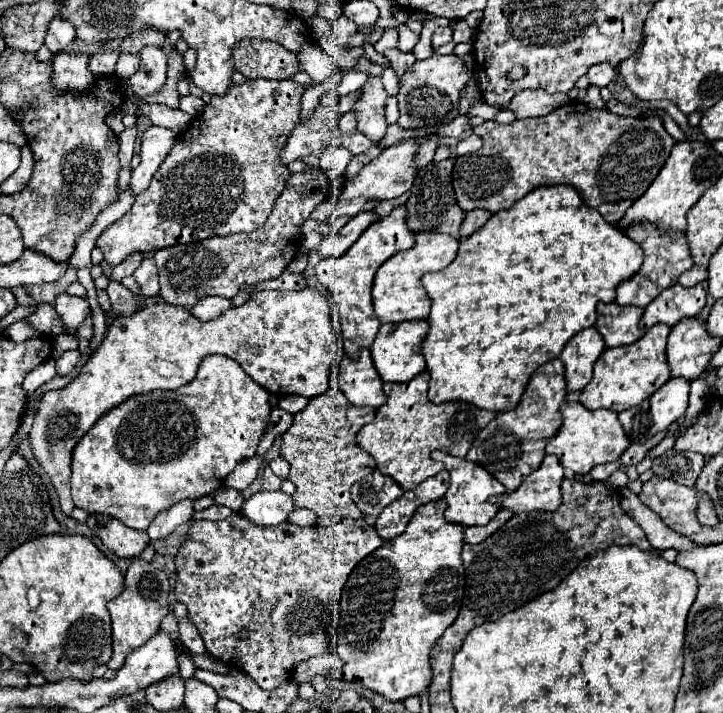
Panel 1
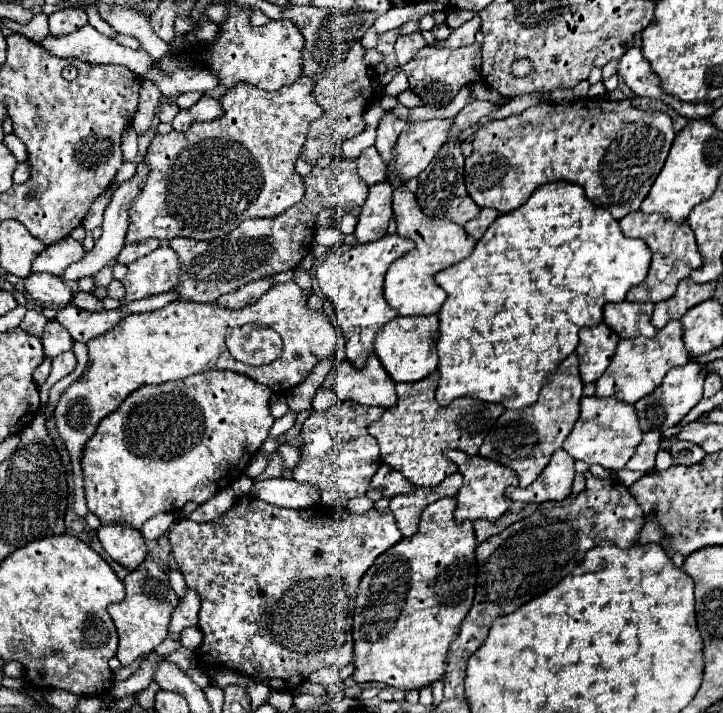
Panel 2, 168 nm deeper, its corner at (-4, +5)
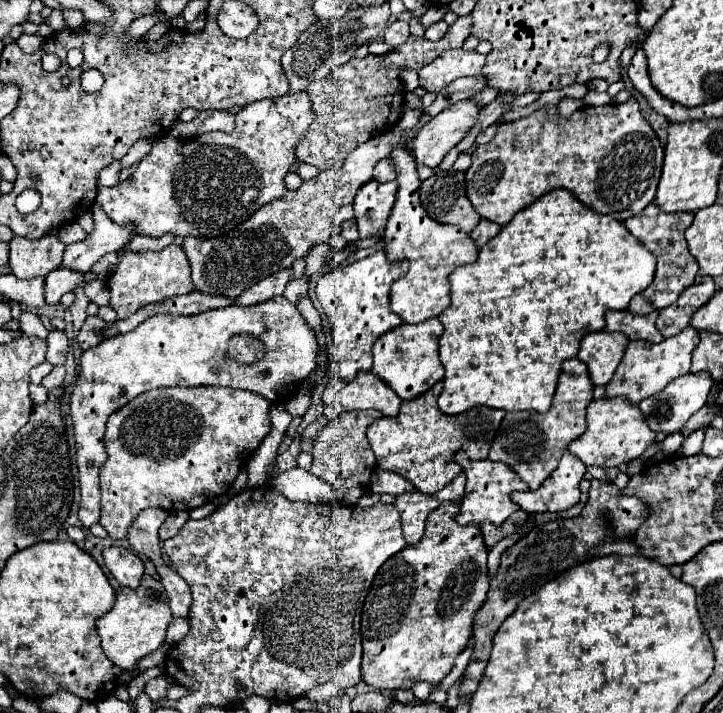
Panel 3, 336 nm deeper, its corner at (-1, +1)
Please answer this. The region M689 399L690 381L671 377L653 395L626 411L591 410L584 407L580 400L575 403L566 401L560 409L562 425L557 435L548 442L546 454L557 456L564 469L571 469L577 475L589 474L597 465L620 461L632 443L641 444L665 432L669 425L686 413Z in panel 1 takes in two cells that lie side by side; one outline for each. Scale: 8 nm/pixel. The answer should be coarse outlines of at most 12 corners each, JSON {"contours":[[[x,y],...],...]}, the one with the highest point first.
{"contours":[[[671,377],[641,404],[618,412],[632,443],[685,414],[690,381]],[[561,406],[546,454],[589,474],[632,445],[618,412]]]}

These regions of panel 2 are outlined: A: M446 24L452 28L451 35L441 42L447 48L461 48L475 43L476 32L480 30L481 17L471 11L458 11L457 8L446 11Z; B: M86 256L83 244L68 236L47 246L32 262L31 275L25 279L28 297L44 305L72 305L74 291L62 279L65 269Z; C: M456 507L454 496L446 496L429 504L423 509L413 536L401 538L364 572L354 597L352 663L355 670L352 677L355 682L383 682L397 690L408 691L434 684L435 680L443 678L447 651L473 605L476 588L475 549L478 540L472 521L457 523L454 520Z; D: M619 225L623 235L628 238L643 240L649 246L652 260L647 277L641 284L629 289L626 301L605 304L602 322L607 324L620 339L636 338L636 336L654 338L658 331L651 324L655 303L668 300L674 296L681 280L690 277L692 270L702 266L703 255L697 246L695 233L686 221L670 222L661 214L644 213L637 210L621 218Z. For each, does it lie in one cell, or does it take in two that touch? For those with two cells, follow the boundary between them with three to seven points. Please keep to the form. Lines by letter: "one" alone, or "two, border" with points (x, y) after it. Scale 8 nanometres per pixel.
A: two, border (476, 13), (464, 22), (452, 29)
B: two, border (32, 273), (48, 272), (61, 277)
C: one
D: two, border (625, 301), (651, 302), (654, 304)

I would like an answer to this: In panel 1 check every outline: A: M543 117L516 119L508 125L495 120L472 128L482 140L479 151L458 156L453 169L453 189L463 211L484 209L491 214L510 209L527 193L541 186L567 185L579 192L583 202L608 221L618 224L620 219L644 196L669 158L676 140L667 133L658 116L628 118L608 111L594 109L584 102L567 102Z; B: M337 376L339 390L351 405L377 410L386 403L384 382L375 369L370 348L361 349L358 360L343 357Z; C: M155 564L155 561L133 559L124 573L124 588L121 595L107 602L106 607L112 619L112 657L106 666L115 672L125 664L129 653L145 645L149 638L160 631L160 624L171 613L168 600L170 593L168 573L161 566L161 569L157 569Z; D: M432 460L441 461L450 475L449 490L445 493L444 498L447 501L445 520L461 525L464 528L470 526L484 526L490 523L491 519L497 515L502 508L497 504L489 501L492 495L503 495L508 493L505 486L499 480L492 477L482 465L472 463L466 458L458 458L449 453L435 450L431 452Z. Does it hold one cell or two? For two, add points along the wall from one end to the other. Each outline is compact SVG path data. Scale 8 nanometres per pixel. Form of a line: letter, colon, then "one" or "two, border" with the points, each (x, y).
A: one
B: one
C: one
D: one

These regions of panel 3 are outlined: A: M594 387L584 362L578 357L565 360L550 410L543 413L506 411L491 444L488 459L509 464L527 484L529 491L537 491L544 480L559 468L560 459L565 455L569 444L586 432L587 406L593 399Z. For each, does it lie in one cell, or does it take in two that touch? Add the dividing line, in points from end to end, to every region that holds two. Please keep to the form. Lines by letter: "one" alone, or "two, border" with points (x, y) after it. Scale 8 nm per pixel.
A: one

